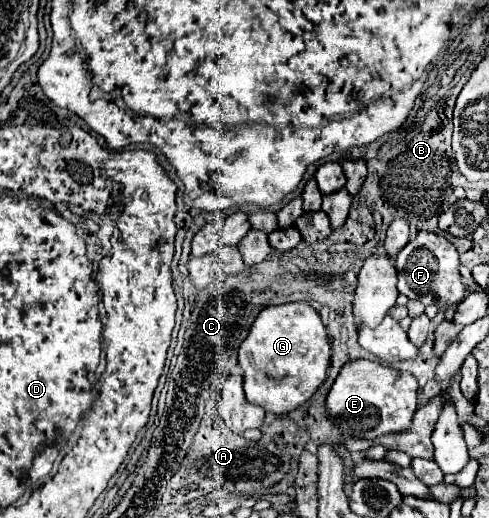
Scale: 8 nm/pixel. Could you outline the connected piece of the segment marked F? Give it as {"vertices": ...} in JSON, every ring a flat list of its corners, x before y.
{"vertices":[[419,231,415,239,411,239,395,257,395,267,399,275,397,289,413,301,421,301,423,305,437,305,439,309,447,309,451,305,461,303,465,299,465,285,459,273,459,253,443,235]]}

